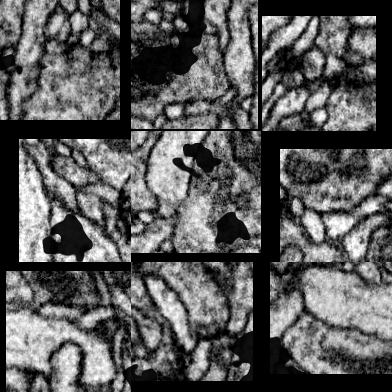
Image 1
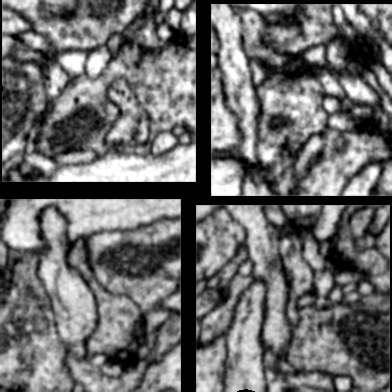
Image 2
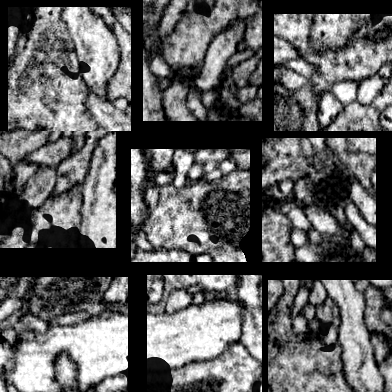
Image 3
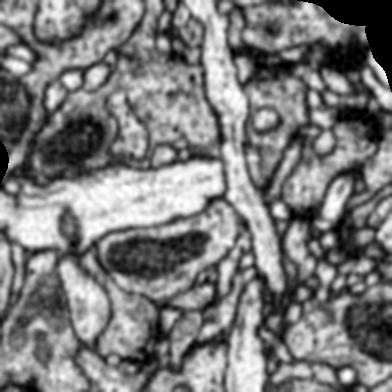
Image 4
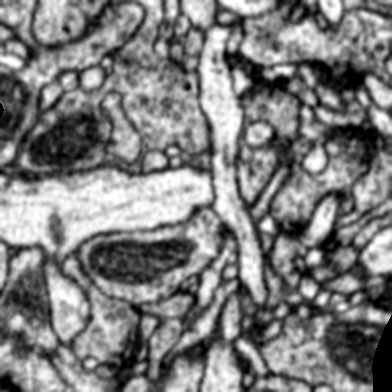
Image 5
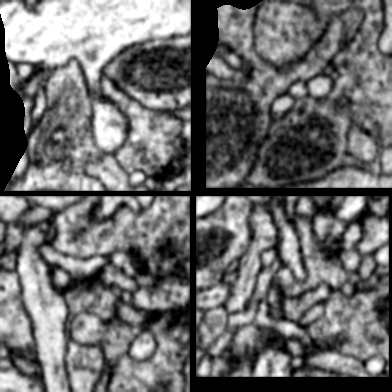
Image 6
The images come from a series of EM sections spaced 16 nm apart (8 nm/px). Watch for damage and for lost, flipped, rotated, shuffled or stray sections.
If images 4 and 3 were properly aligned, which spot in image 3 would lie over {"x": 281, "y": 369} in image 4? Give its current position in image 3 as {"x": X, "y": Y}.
{"x": 138, "y": 256}

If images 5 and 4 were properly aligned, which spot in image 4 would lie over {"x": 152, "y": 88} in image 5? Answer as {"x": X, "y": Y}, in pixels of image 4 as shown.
{"x": 156, "y": 82}

